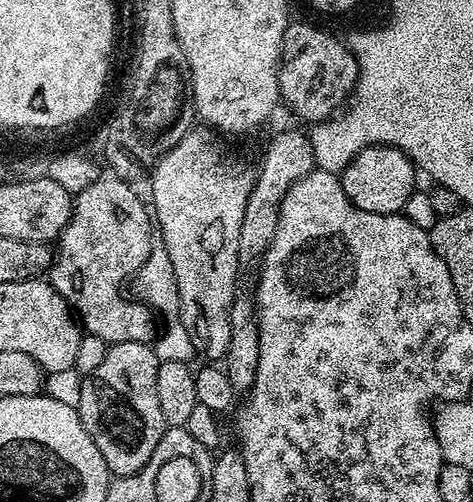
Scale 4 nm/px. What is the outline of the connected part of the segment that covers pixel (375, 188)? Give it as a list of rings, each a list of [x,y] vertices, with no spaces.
[[[367,145],[357,152],[351,163],[347,163],[339,176],[347,199],[351,199],[355,207],[375,215],[391,215],[401,213],[404,205],[412,199],[419,173],[413,160],[402,149],[394,145]]]

